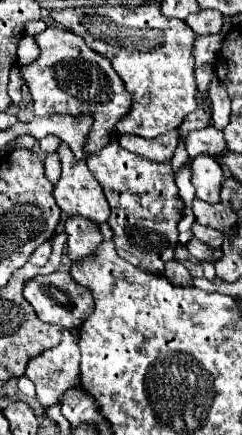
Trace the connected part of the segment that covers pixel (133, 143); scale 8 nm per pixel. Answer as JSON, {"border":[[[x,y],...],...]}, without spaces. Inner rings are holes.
{"border":[[[174,130],[174,132],[168,132],[168,134],[158,136],[154,140],[144,140],[140,136],[124,134],[118,138],[118,142],[126,150],[148,156],[150,160],[170,160],[176,150],[176,144],[178,144],[178,132]]]}

